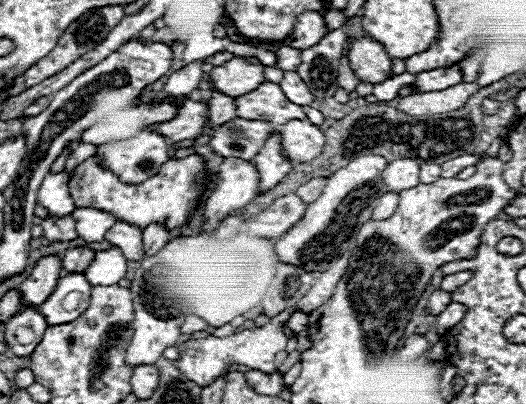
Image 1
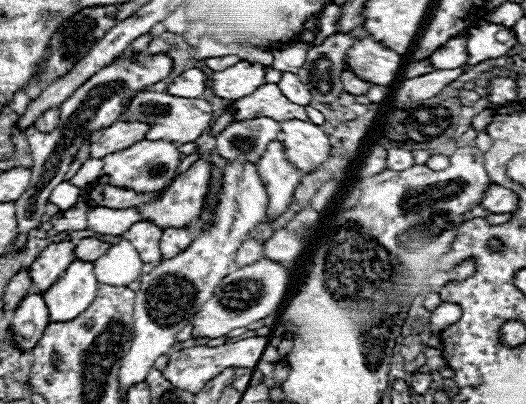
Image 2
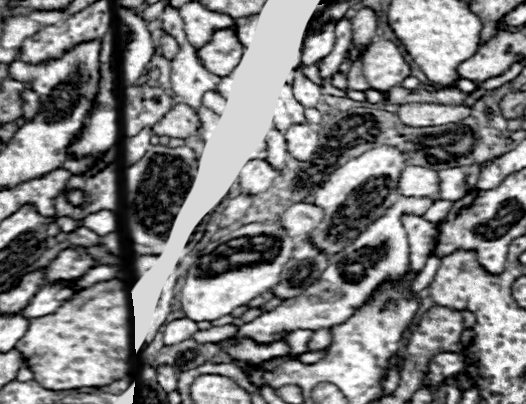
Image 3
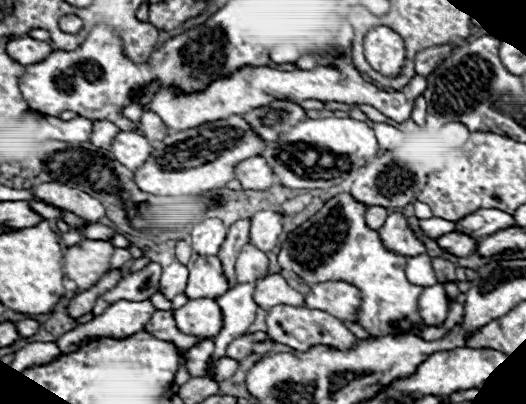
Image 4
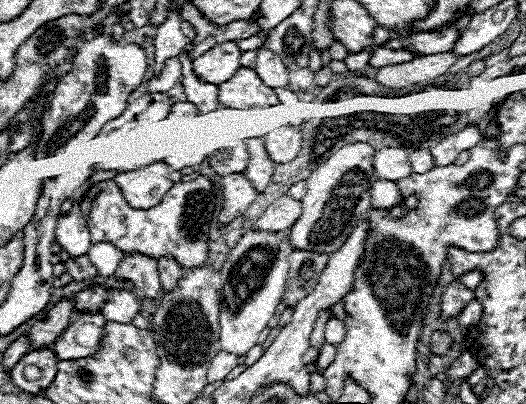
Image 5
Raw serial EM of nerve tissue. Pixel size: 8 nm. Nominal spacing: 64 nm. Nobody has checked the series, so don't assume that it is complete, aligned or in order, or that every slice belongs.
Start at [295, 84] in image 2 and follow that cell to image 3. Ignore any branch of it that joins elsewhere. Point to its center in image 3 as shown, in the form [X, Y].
[309, 95]

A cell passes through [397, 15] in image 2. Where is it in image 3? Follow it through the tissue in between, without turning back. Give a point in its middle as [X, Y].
[438, 29]

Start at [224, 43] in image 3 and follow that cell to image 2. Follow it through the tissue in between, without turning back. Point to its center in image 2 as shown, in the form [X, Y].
[243, 79]

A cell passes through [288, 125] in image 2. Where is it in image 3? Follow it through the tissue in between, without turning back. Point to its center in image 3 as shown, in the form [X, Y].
[302, 141]

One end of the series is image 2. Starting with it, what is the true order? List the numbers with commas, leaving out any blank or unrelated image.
2, 1, 5, 4, 3

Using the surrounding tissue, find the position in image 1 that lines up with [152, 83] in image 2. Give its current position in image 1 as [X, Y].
[144, 78]

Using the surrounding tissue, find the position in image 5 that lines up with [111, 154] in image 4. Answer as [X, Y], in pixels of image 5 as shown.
[410, 149]

